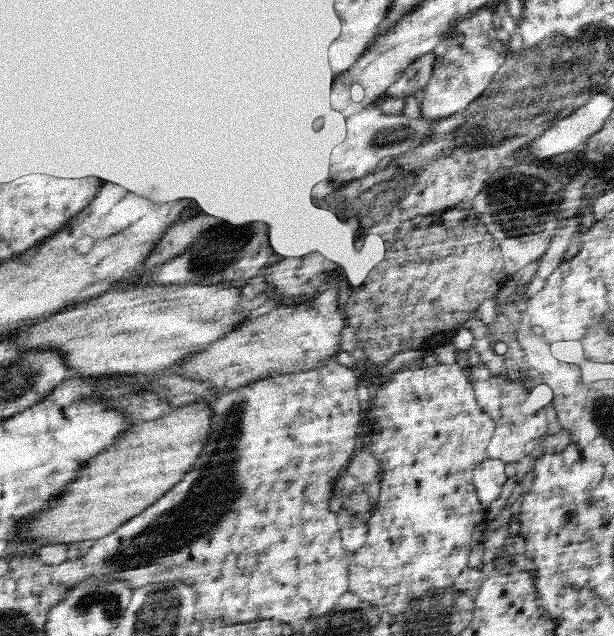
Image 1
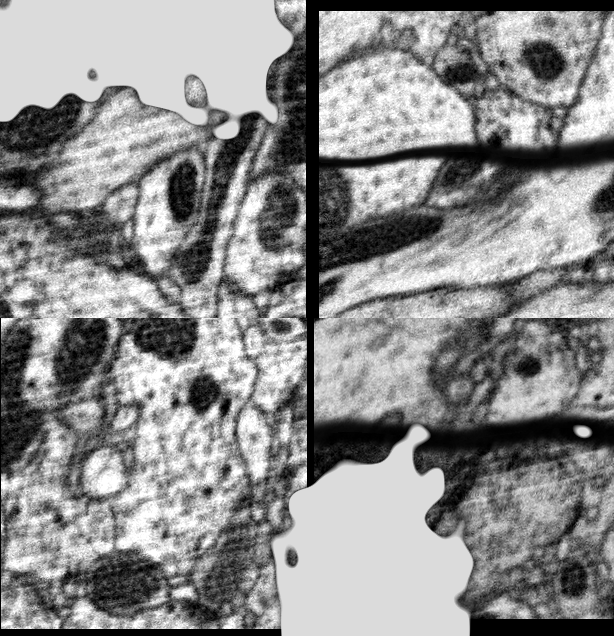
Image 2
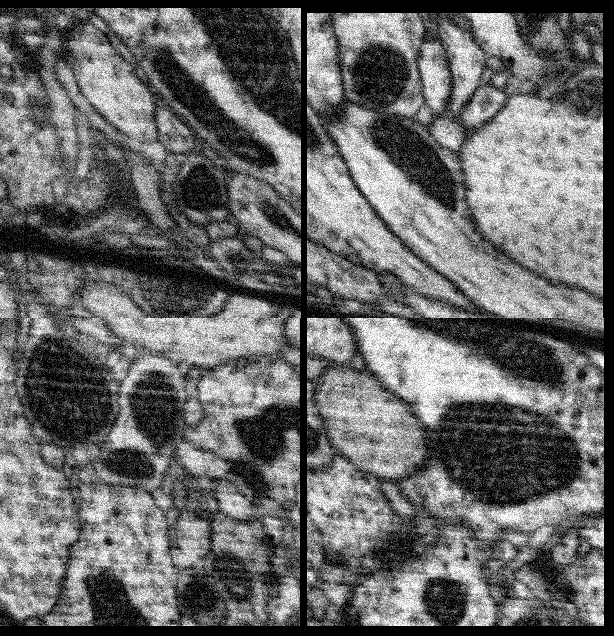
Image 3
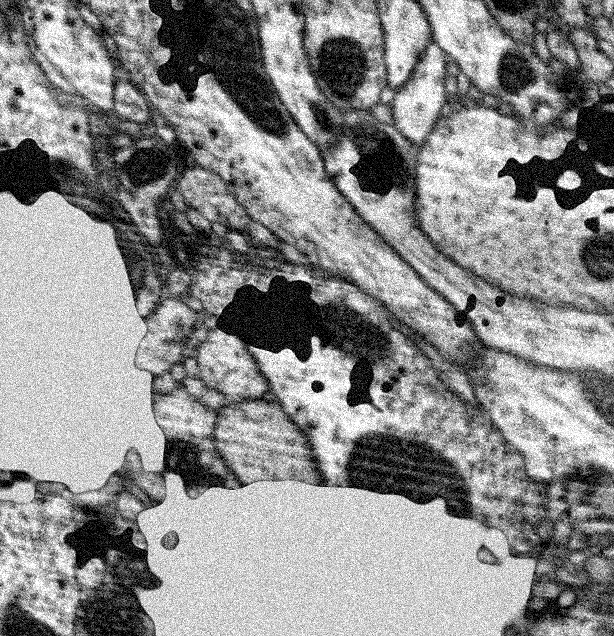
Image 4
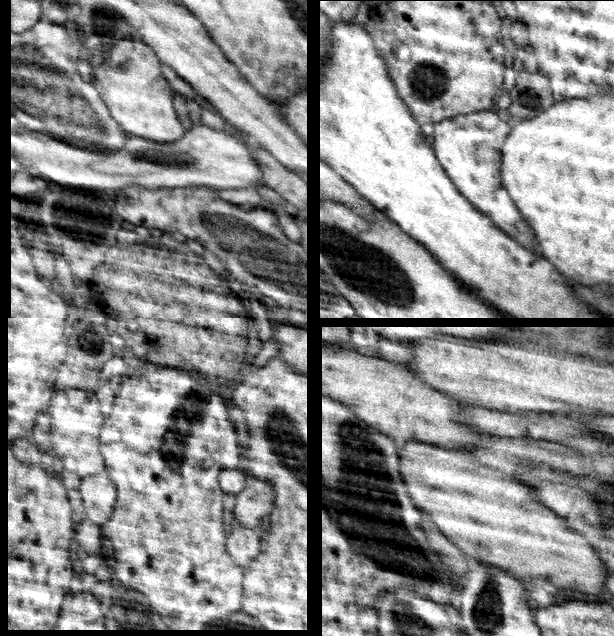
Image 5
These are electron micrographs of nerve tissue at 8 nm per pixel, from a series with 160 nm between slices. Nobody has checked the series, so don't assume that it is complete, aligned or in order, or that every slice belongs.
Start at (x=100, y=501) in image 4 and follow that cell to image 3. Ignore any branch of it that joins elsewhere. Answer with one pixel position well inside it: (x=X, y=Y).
(x=200, y=463)

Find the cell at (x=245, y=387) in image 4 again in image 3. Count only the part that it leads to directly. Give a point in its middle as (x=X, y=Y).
(x=312, y=322)

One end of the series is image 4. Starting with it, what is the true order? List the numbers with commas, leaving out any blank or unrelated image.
4, 3, 1, 5, 2

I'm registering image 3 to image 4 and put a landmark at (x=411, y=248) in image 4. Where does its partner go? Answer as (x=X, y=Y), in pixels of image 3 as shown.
(x=460, y=261)

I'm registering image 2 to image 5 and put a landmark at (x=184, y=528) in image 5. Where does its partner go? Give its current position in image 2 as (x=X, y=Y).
(x=175, y=464)

